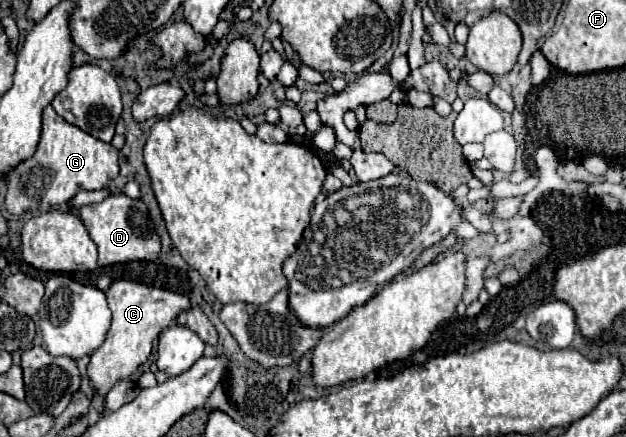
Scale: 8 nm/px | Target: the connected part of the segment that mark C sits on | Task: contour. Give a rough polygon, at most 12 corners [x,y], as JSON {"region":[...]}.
{"region":[[130,280],[106,292],[112,326],[90,356],[102,394],[148,360],[158,334],[192,306]]}

